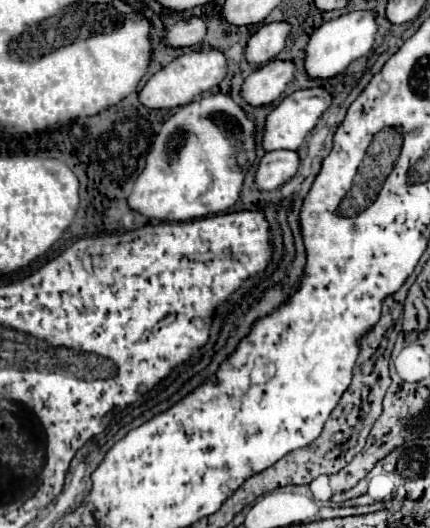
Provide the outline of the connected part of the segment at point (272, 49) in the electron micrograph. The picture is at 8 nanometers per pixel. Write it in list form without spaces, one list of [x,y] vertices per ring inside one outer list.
[[[271,22],[261,26],[247,42],[245,48],[247,60],[255,64],[267,64],[285,48],[285,40],[289,34],[291,34],[289,22]]]

